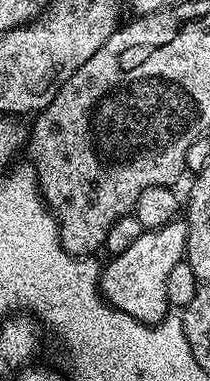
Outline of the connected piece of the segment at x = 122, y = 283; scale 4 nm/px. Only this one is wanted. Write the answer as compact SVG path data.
M181 218L174 219L168 225L164 225L155 231L143 230L142 235L130 248L124 249L124 253L113 256L109 260L110 264L107 267L105 264L105 267L101 270L100 290L106 302L111 307L128 313L132 318L138 319L141 323L153 325L161 321L161 319L167 318L168 312L171 310L170 302L168 301L168 276L170 270L177 263L185 260L187 241L188 229Z

